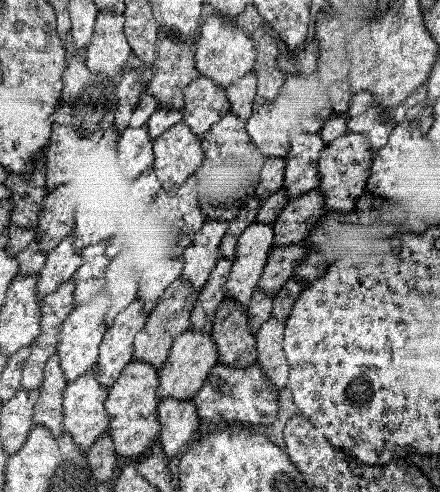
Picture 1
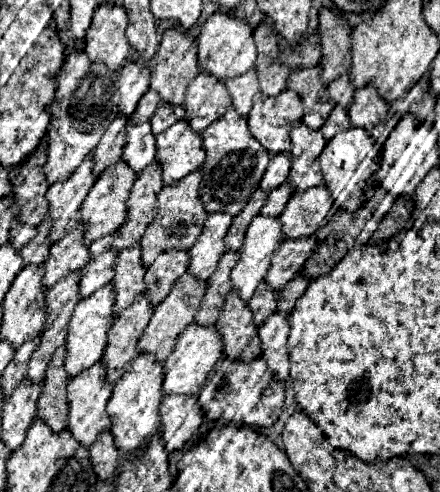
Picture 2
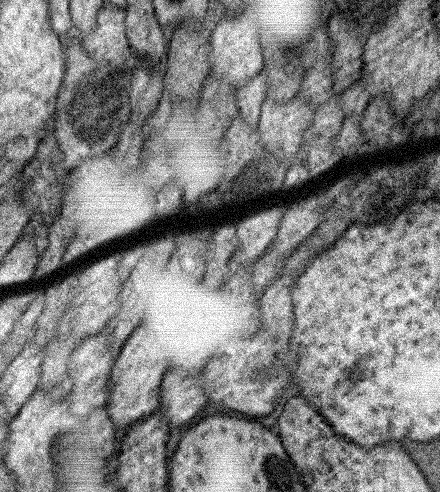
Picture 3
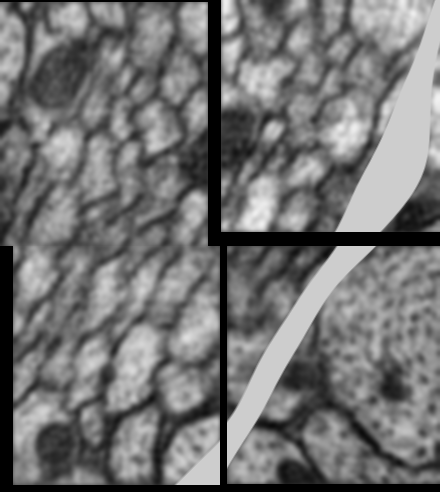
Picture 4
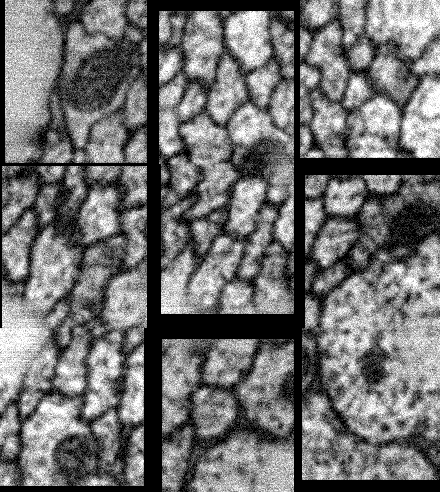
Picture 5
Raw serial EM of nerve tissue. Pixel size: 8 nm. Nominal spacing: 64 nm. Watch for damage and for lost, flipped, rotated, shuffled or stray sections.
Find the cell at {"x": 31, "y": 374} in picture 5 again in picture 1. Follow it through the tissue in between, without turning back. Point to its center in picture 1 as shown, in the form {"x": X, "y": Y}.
{"x": 16, "y": 419}

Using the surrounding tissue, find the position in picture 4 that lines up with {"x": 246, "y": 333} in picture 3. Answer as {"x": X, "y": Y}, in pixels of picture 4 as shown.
{"x": 241, "y": 332}

